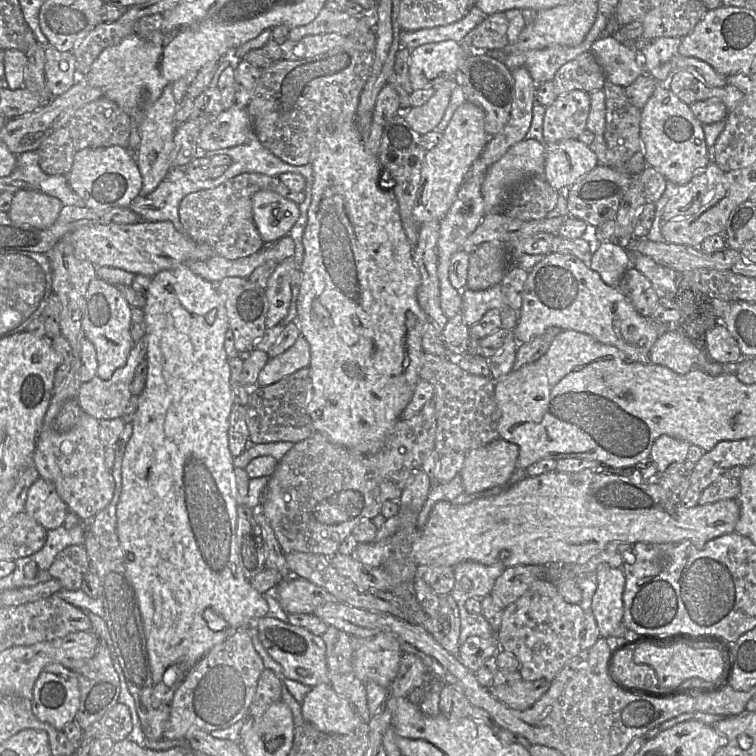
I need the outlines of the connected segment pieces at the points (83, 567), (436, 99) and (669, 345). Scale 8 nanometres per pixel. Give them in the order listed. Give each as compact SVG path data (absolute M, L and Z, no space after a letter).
M71 545L58 553L50 568L53 579L57 579L62 590L81 589L85 574L90 571L87 552L83 545Z
M448 79L435 88L433 96L424 105L412 106L403 112L405 120L415 132L423 135L434 131L444 115L455 86L456 81Z
M669 330L658 336L649 354L650 362L665 366L677 374L694 369L695 357L701 353L681 333Z

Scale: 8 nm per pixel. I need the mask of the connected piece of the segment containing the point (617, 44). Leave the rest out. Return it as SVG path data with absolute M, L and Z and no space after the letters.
M603 34L591 46L590 51L596 57L602 67L607 81L622 87L632 84L644 71L642 64L642 53L636 51L632 45L624 40L619 40L612 35Z

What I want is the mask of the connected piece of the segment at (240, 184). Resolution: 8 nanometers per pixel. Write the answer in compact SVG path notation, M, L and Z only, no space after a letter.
M243 173L215 188L185 196L179 206L179 217L184 232L195 242L208 244L216 255L227 259L248 257L258 252L264 246L264 241L253 220L252 197L261 190L274 191L298 205L305 199L304 191L291 191L279 177Z

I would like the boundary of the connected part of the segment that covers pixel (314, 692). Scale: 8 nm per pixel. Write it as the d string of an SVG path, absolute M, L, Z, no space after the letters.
M327 683L311 688L301 703L301 713L305 722L327 734L345 735L362 723L348 700Z

